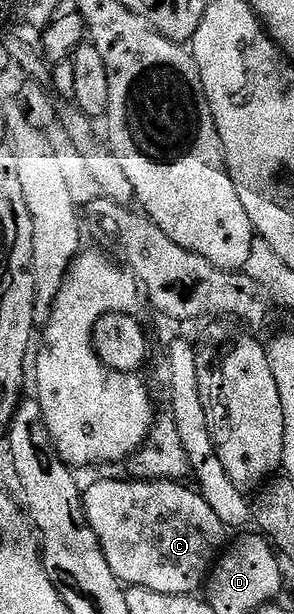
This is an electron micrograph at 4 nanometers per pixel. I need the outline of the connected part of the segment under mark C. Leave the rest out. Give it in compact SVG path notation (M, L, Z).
M121 477L100 479L83 488L84 512L90 521L90 529L94 529L102 545L102 553L106 553L106 561L121 584L145 587L154 593L167 595L191 595L199 592L199 587L201 590L205 586L209 571L225 550L230 531L220 520L218 513L214 513L214 509L206 505L199 490L191 486L183 487L184 485L183 482L169 479L133 481Z

